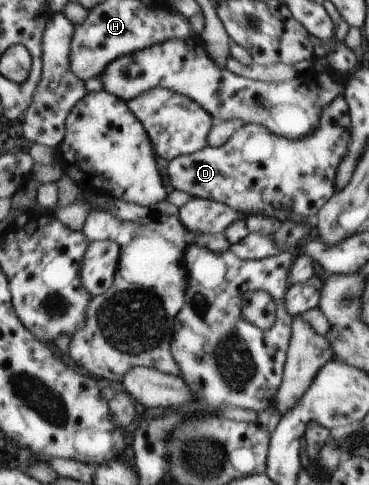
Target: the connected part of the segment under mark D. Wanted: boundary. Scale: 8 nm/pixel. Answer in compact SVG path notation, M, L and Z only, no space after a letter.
M342 95L325 107L321 113L318 127L305 138L290 141L278 137L275 133L267 132L254 124L243 124L227 139L223 146L204 146L196 153L171 159L167 165L169 183L175 190L187 193L191 198L204 198L224 204L241 213L263 215L269 209L284 209L302 218L315 218L317 211L335 193L334 180L343 157L347 154L350 143L350 118L347 101Z

